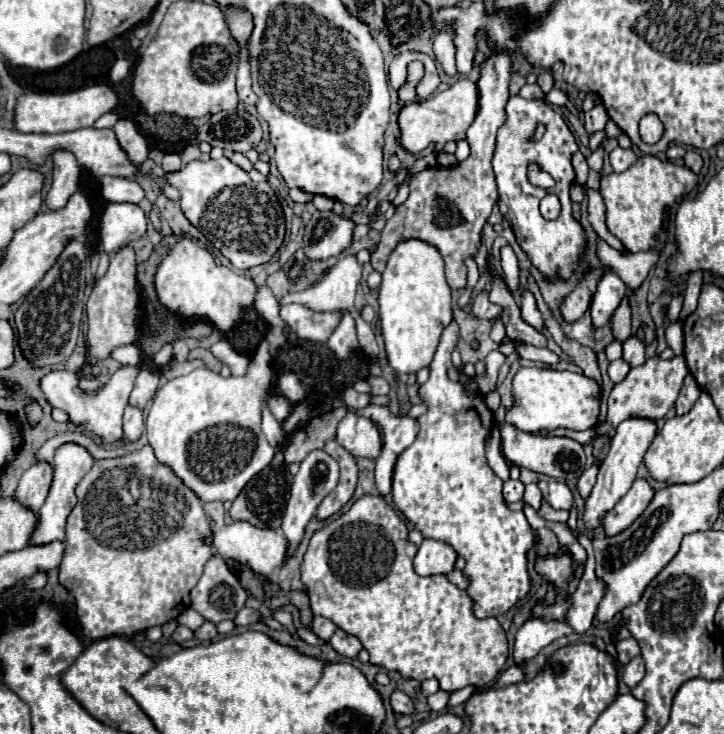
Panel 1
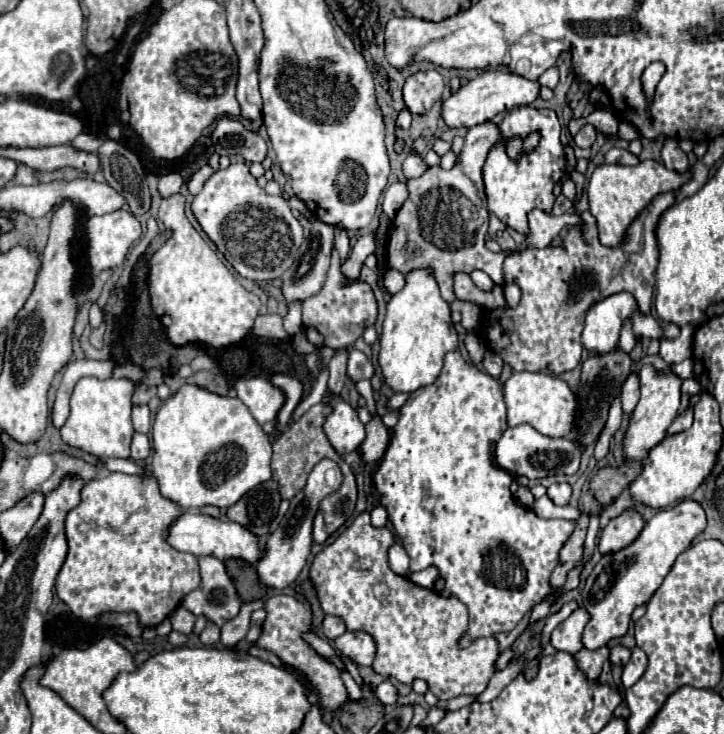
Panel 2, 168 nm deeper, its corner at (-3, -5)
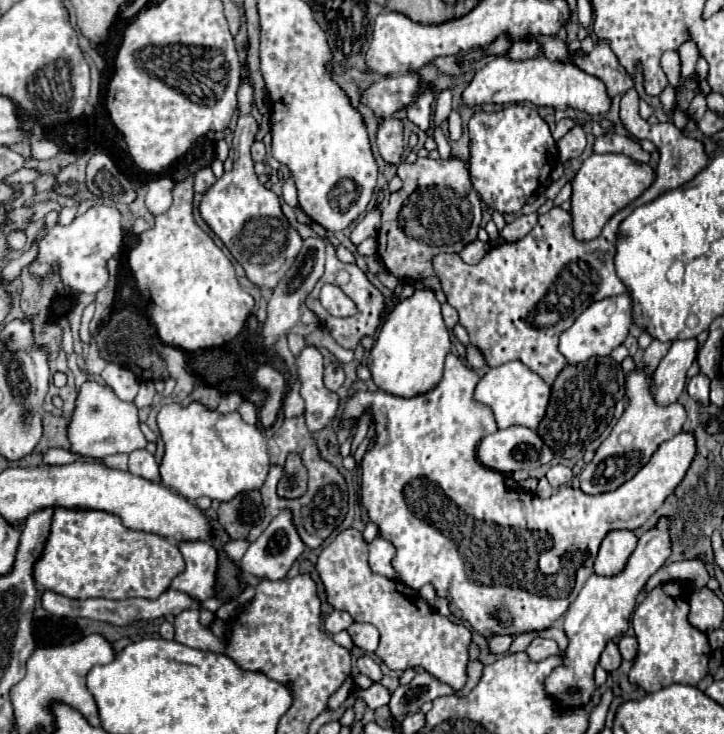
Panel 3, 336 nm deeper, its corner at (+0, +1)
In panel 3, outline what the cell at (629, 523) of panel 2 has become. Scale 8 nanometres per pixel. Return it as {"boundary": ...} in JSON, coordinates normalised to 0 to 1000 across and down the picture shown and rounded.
{"boundary":[[[844,723],[827,748],[822,762],[822,781],[830,786],[855,783],[863,775],[869,756],[880,745],[880,732],[872,723]]]}

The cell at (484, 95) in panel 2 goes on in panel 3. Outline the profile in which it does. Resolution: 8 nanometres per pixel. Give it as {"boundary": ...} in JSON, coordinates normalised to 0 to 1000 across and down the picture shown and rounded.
{"boundary":[[[686,78],[662,94],[640,124],[640,138],[645,143],[662,146],[667,140],[717,140],[733,138],[742,146],[761,149],[800,149],[814,157],[836,157],[844,149],[844,132],[836,124],[836,113],[822,102],[802,97],[800,91],[778,83],[758,83],[756,78],[736,78],[722,83],[709,83],[700,78]]]}

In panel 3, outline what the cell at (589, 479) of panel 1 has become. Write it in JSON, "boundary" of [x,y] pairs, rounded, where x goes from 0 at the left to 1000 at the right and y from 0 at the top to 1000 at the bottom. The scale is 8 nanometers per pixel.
{"boundary":[[[678,868],[673,871],[673,881],[681,892],[689,892],[689,890],[700,890],[703,887],[703,879],[706,879],[706,868]]]}

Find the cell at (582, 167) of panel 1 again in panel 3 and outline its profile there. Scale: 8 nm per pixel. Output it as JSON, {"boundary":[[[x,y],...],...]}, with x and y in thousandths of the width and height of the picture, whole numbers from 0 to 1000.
{"boundary":[[[743,290],[722,293],[710,302],[700,305],[691,322],[700,330],[714,328],[728,320],[739,309],[743,301]]]}

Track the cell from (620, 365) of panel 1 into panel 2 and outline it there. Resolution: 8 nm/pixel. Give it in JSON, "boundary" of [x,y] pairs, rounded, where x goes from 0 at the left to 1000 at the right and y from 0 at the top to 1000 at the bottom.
{"boundary":[[[870,508],[859,525],[859,557],[865,563],[870,563],[878,549],[881,549],[881,541],[884,541],[884,514],[881,508]]]}

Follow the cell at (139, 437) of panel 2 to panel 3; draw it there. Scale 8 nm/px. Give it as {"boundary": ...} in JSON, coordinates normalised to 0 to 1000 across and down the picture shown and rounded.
{"boundary":[[[200,612],[184,614],[184,617],[178,620],[178,644],[192,647],[192,650],[206,653],[206,655],[214,655],[214,658],[222,655],[220,634],[217,634],[214,623],[211,623],[206,614],[200,614]]]}

